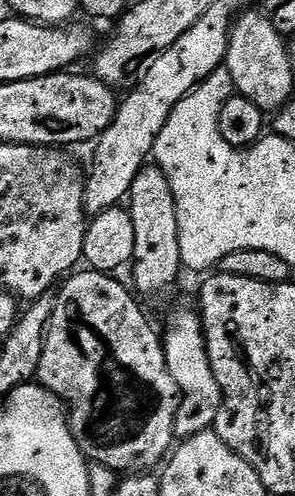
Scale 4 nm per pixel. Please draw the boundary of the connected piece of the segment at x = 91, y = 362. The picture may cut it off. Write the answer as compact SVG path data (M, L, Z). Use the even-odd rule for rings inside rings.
M91 269L77 270L63 280L62 286L55 292L52 316L48 322L48 329L44 332L44 348L42 349L38 382L41 387L54 392L59 397L60 402L64 404L76 444L91 462L110 465L110 469L114 469L117 473L144 473L152 469L156 462L159 464L169 454L170 448L173 446L176 435L174 421L180 408L180 390L174 377L170 377L170 369L166 365L161 332L159 330L156 332L152 328L151 321L144 316L143 309L136 304L137 296L127 286L125 287L111 274Z

